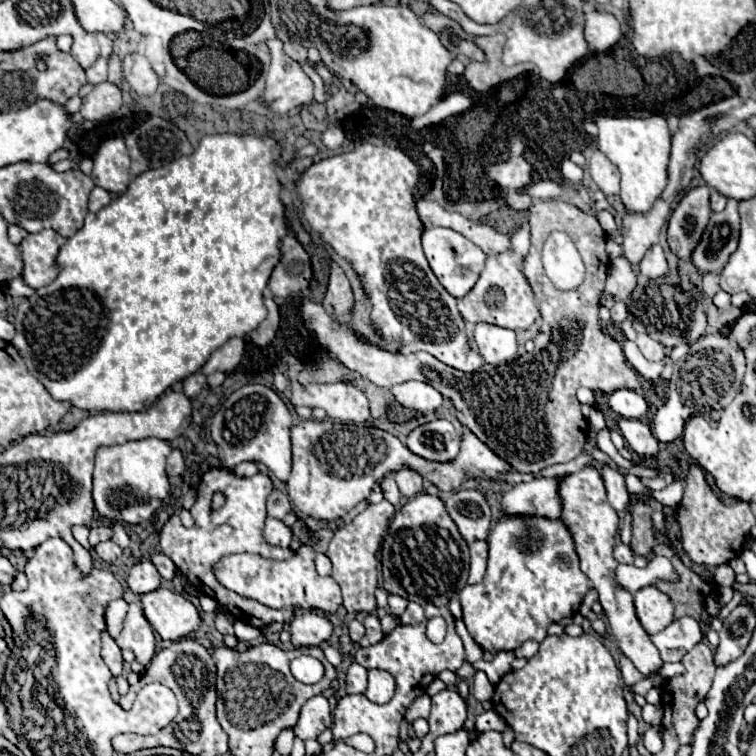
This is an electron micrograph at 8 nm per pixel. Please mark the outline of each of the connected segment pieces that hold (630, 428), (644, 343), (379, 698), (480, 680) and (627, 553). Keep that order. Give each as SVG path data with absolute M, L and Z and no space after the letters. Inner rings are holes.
M621 419L619 421L621 435L629 449L637 453L641 459L651 459L657 455L657 445L659 441L651 433L651 427L645 421L639 419Z
M637 335L637 347L641 349L641 353L649 359L649 361L661 361L665 357L663 353L663 345L657 343L655 339L651 339L649 335Z
M369 669L367 671L367 691L365 697L373 703L387 703L391 701L391 697L395 695L395 679L391 677L391 673L383 671L383 669Z
M477 671L477 675L475 675L473 697L477 701L491 701L491 697L493 697L493 685L489 683L489 679L487 679L487 675L483 671Z
M619 543L617 547L614 549L614 557L619 561L619 563L622 564L632 564L633 563L633 557L635 557L635 553L631 551L631 547L629 545L625 545L625 543ZM619 551L621 551L621 555L619 555Z

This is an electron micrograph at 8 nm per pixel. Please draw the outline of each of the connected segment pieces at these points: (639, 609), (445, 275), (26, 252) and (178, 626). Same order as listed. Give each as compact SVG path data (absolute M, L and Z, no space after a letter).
M649 585L633 595L635 613L649 635L663 631L673 621L673 603L657 587Z
M433 227L433 229L425 229L423 231L423 251L425 251L425 257L435 273L435 277L439 279L439 283L455 297L455 299L461 299L465 297L471 287L475 285L475 281L479 279L479 273L483 271L483 265L485 265L485 259L487 255L473 243L469 241L467 237L463 237L461 233L453 231L453 229L445 229L445 227Z
M43 229L35 235L27 235L19 243L23 259L21 279L25 285L29 285L31 289L39 289L43 285L49 285L57 277L59 269L55 267L55 257L63 243L65 239L53 229Z
M155 589L141 595L145 619L165 641L177 641L199 629L199 611L183 595L171 589Z

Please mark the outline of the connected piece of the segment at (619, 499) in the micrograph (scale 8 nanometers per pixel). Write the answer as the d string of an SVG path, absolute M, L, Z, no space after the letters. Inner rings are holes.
M603 467L601 473L603 473L605 489L607 489L607 499L609 499L609 503L613 505L613 509L615 509L615 511L627 509L629 499L631 499L631 493L627 491L625 477L623 477L621 473L609 469L609 467Z

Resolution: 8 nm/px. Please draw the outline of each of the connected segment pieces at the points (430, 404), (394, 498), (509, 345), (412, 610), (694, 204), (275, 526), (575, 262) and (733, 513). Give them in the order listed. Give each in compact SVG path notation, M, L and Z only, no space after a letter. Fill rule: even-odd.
M405 381L405 383L393 385L389 391L403 407L415 409L419 413L437 411L443 405L441 393L423 381Z
M391 477L383 479L383 481L381 481L381 491L383 491L383 497L385 497L389 503L393 503L395 507L401 505L401 495L399 495L399 489L397 489L395 479L391 479Z
M477 323L475 343L485 363L499 365L517 357L517 337L511 329L503 329L489 323Z
M411 601L407 605L407 609L405 609L405 613L399 617L399 623L403 623L403 625L417 625L421 621L425 621L425 611L423 611L423 607L419 603Z
M701 185L685 193L671 213L667 241L671 251L679 259L689 259L691 251L699 243L711 215L709 187Z
M267 517L265 521L265 529L263 529L263 537L269 545L277 545L277 547L289 547L291 543L291 529L285 527L279 519Z
M553 232L548 237L543 246L542 262L547 277L557 289L571 291L583 283L585 265L567 234Z
M691 465L685 477L685 493L677 509L677 521L681 525L683 549L699 565L729 563L737 555L737 549L741 551L745 539L749 537L749 529L755 525L755 517L749 509L749 503L721 503L719 497L711 493L705 471L699 465Z

